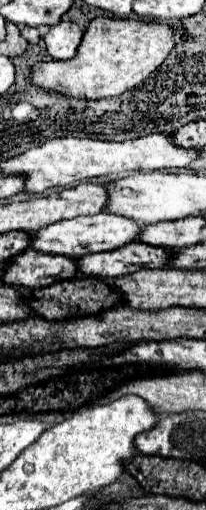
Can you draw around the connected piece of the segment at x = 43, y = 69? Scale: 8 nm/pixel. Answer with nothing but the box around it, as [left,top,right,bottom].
[30,17,174,99]

